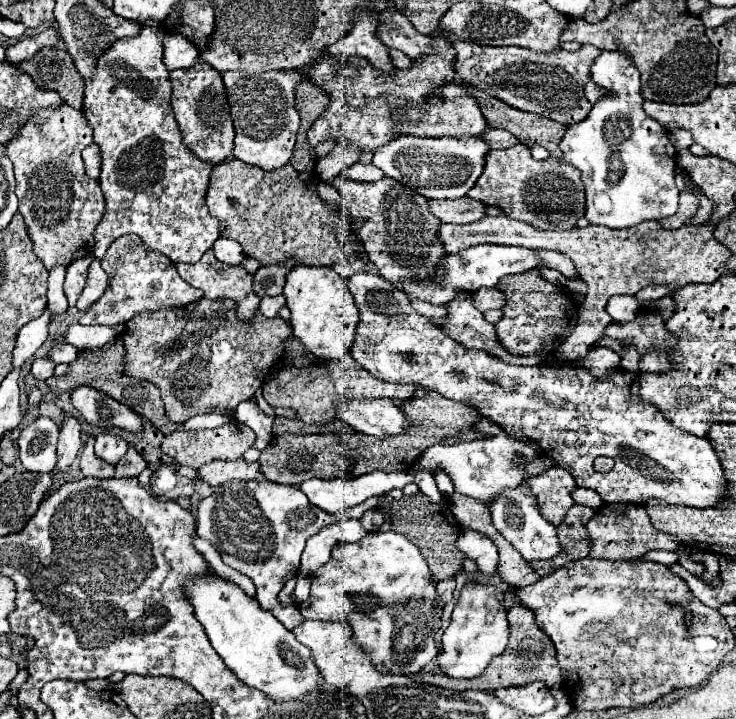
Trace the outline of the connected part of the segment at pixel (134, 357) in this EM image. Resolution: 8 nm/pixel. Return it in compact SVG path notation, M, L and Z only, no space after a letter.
M200 298L200 302L196 302L196 306L188 306L188 310L154 310L154 312L144 312L144 314L136 314L136 318L126 322L126 330L122 332L122 340L124 340L124 348L126 348L126 364L124 364L124 372L128 376L138 376L142 380L150 380L154 386L160 388L162 392L162 402L166 406L166 416L172 422L186 422L188 418L196 416L196 414L208 414L208 412L222 412L222 414L234 414L236 406L244 400L254 398L256 390L262 386L262 380L258 380L258 376L254 374L254 370L258 368L260 372L270 370L280 358L282 358L282 348L284 342L292 338L292 328L284 318L264 318L258 310L254 314L254 318L250 322L240 322L240 318L236 316L236 302L228 300L228 298L218 298L218 300L210 300L210 298Z

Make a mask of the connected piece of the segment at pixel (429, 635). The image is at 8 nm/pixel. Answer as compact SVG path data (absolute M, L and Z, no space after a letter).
M372 532L358 542L340 542L334 546L330 562L318 568L310 580L310 598L298 606L302 616L312 620L348 620L354 628L354 640L364 652L368 652L378 670L410 676L436 658L436 632L442 624L444 604L436 594L436 584L418 546L414 546L404 534Z

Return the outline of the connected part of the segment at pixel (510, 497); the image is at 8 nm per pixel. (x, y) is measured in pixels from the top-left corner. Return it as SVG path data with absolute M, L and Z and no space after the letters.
M524 482L516 486L514 490L506 490L504 494L498 494L498 498L494 498L488 504L488 510L492 516L494 528L524 556L524 560L546 560L560 552L560 540L556 536L556 526L552 526L540 514L536 496L532 494L532 490L528 490Z

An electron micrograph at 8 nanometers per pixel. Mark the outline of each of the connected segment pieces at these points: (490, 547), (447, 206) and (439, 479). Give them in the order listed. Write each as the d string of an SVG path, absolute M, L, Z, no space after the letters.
M462 528L456 540L456 546L464 556L476 560L478 570L484 574L496 574L498 566L498 548L490 538L486 538L480 532L474 532L470 528Z
M462 196L456 200L428 200L428 206L432 214L440 218L440 222L470 224L484 216L484 204L468 196Z
M436 472L434 478L436 478L436 484L438 484L438 490L440 490L444 496L452 496L452 494L454 494L454 486L452 486L452 482L450 482L448 476L444 476L442 472L440 472L440 474Z

